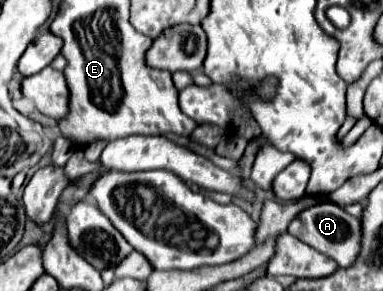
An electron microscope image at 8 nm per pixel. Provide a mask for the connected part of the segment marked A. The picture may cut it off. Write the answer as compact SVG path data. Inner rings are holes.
M323 201L317 203L305 211L301 211L297 215L297 219L293 219L289 223L287 229L293 237L301 239L303 243L311 245L313 249L317 249L319 253L325 253L327 257L333 257L333 261L337 261L339 267L349 267L357 253L359 253L359 239L361 239L361 221L357 217L351 217L343 211L343 207L331 203L331 201Z

